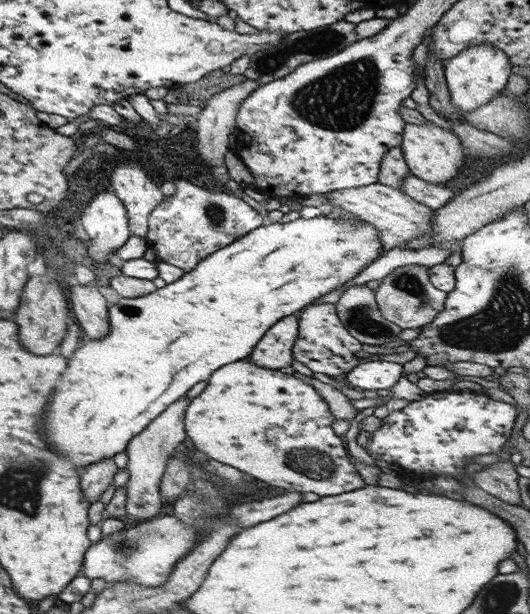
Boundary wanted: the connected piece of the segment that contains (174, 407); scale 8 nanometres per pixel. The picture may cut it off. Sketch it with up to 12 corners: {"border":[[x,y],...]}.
{"border":[[187,397],[170,403],[125,446],[124,511],[164,511],[159,482],[186,438]]}

